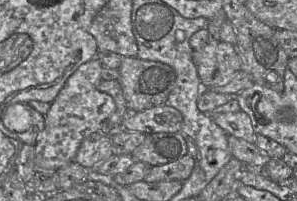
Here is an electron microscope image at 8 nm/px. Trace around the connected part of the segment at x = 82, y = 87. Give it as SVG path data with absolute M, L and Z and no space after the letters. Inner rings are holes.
M97 57L80 65L66 80L54 101L50 103L50 109L45 115L44 129L34 145L36 171L57 171L75 161L82 141L92 133L99 132L101 124L116 110L112 96L97 89L97 84L102 80L102 67Z

